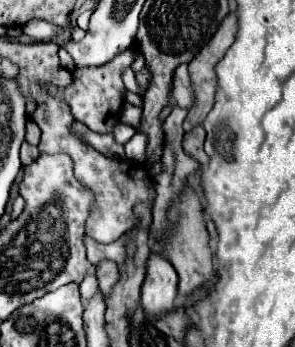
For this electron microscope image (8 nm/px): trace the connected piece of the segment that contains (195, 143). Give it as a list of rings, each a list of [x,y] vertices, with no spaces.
[[[196,126],[190,134],[184,136],[184,152],[190,154],[194,160],[198,160],[206,168],[210,158],[204,152],[204,140],[206,140],[206,130],[202,126]]]

